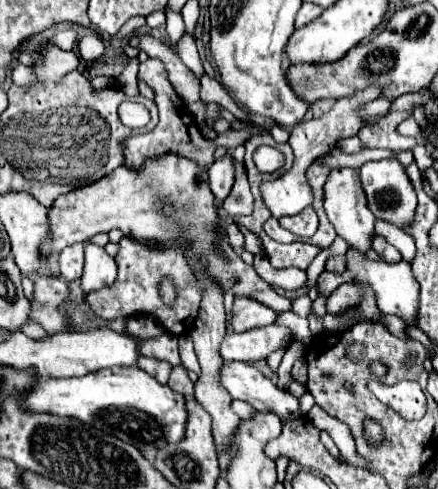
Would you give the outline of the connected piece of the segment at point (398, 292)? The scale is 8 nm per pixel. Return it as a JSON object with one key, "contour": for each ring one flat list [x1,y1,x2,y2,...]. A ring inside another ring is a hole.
{"contour":[[349,248,346,252,347,265,343,273,321,273,319,283,317,283,317,291,323,295,331,295,341,283,351,282,352,280,359,280,367,283,375,297,377,297,377,307,381,313,393,313,401,319,413,319,413,311,417,311,417,281,413,281,413,273,407,261,401,263,385,263,385,261,371,261,365,255,360,254]]}

